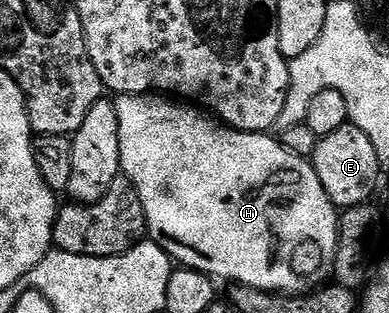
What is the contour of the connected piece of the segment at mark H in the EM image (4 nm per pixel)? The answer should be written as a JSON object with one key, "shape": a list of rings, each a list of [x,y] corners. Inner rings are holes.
{"shape":[[[160,94],[123,95],[116,100],[119,117],[119,153],[124,178],[135,185],[139,201],[145,210],[145,229],[148,238],[165,250],[174,264],[190,267],[212,277],[214,280],[230,279],[230,284],[254,287],[264,291],[278,291],[280,295],[308,295],[309,292],[326,286],[333,273],[333,262],[337,256],[337,241],[341,237],[338,208],[327,197],[312,162],[291,153],[281,143],[280,138],[269,133],[255,131],[234,131],[232,127],[219,125],[212,114],[198,109],[185,101],[174,101]]]}

